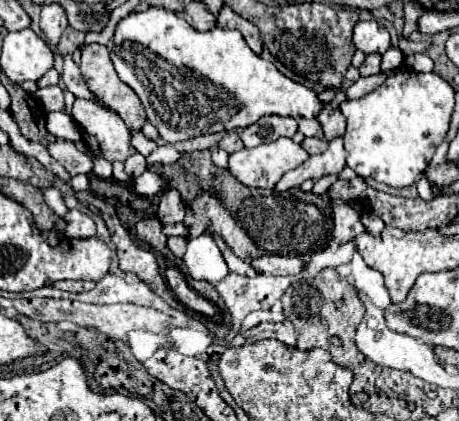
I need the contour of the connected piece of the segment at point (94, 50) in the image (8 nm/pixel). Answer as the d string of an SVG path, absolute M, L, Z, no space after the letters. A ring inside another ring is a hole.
M83 43L79 69L99 101L119 113L129 129L141 129L141 125L147 121L143 105L139 105L139 97L135 97L135 93L131 93L131 89L127 89L127 85L119 81L105 45Z

